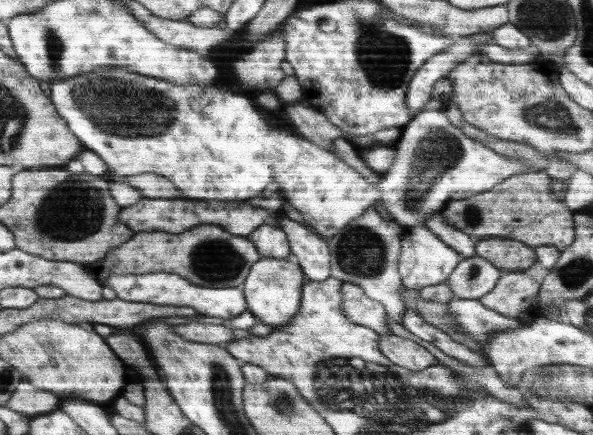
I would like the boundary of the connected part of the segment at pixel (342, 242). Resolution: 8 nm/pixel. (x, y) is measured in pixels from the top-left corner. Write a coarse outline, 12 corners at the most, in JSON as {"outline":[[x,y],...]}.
{"outline":[[372,206],[328,240],[330,276],[400,324],[401,236]]}

